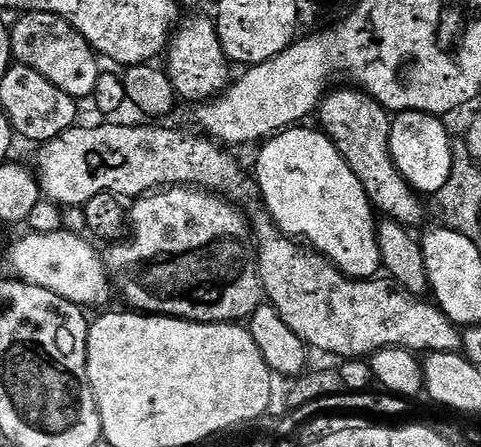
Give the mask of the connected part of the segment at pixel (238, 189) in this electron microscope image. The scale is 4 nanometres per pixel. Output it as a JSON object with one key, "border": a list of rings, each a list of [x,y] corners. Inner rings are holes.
{"border":[[[104,121],[101,127],[74,126],[66,133],[54,137],[49,143],[43,144],[43,146],[39,148],[40,160],[34,163],[34,167],[38,172],[43,198],[49,199],[51,203],[56,203],[62,209],[69,209],[68,207],[80,209],[83,208],[86,201],[90,201],[90,197],[98,197],[98,193],[110,193],[117,197],[123,197],[128,201],[135,201],[161,189],[179,187],[181,185],[199,187],[205,191],[211,191],[221,197],[227,197],[229,200],[235,201],[237,204],[243,205],[246,208],[247,214],[250,216],[252,233],[256,241],[256,260],[258,261],[260,280],[264,286],[264,294],[267,302],[271,304],[273,309],[282,317],[282,321],[286,321],[286,325],[290,325],[290,329],[294,329],[294,333],[298,333],[298,337],[302,337],[302,341],[308,344],[309,348],[316,350],[317,347],[318,350],[325,351],[328,355],[337,355],[340,359],[360,359],[363,355],[365,355],[365,357],[371,357],[378,351],[385,351],[388,347],[401,347],[413,353],[459,352],[463,348],[463,334],[461,330],[440,311],[440,308],[436,306],[435,302],[418,295],[406,293],[406,289],[402,289],[397,283],[392,282],[392,280],[387,277],[373,277],[370,279],[351,278],[345,275],[339,267],[333,265],[330,260],[324,258],[323,255],[309,249],[307,246],[301,245],[297,240],[285,235],[284,232],[280,230],[280,226],[272,220],[272,216],[269,215],[267,210],[262,206],[253,180],[249,178],[249,176],[248,179],[244,176],[244,171],[240,168],[239,161],[228,152],[231,150],[225,149],[221,144],[213,141],[211,138],[201,137],[199,134],[196,134],[197,136],[187,135],[186,132],[175,131],[172,127],[160,128],[160,125],[148,125],[152,127],[127,127],[124,123],[116,122],[120,121]]]}

